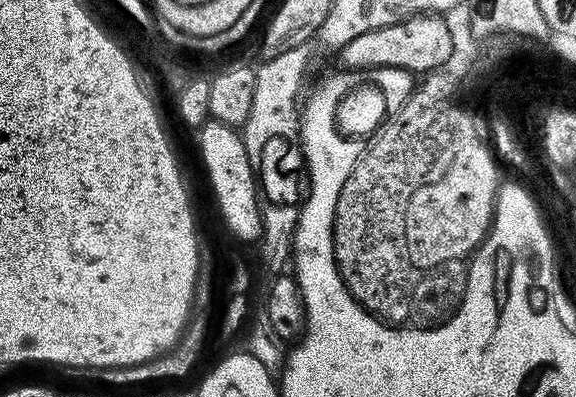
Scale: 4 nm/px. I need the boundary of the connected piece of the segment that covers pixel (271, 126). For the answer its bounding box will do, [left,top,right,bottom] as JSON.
[242,45,312,200]

